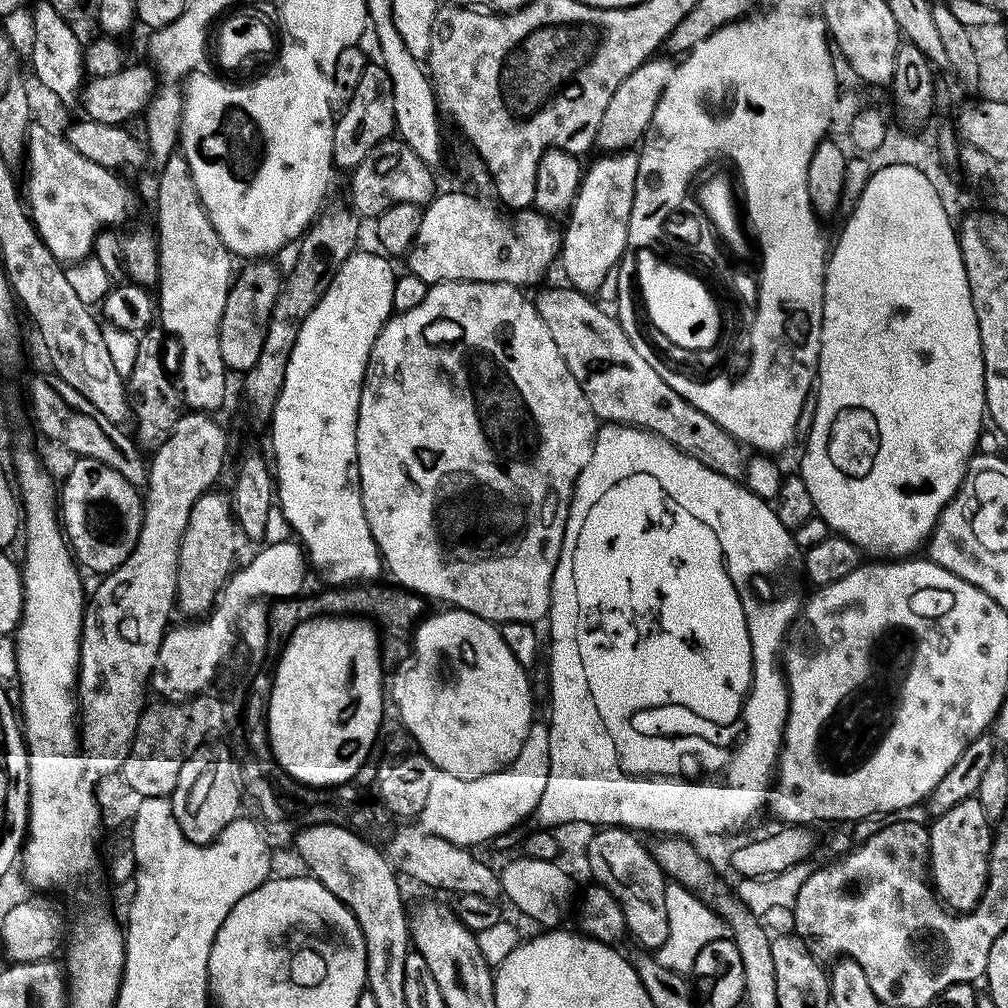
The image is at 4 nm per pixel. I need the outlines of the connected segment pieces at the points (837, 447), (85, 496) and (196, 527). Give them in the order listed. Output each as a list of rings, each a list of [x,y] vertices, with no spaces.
[[[888,166],[872,173],[866,182],[866,190],[862,190],[853,208],[856,209],[849,214],[836,240],[836,249],[833,252],[831,249],[826,260],[820,367],[814,384],[816,409],[812,429],[803,441],[804,457],[800,460],[798,474],[806,482],[806,490],[810,490],[815,515],[823,518],[835,535],[849,540],[861,553],[869,552],[872,558],[908,558],[925,547],[940,520],[940,511],[956,497],[964,481],[964,473],[968,471],[968,462],[977,451],[980,434],[986,424],[982,346],[958,232],[946,216],[942,201],[930,186],[929,179],[912,166]]]
[[[80,458],[75,463],[58,492],[64,535],[81,569],[107,574],[130,558],[138,542],[144,524],[142,496],[118,470],[102,462]]]
[[[209,490],[194,502],[190,510],[190,518],[186,522],[186,530],[180,535],[180,549],[178,550],[178,570],[176,571],[176,604],[185,612],[185,617],[200,618],[215,605],[219,595],[224,590],[229,576],[234,571],[236,560],[236,536],[238,525],[232,512],[232,502],[227,495],[217,490]]]

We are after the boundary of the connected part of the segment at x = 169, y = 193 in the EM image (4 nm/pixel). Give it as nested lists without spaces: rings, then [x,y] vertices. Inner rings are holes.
[[[177,150],[167,162],[159,165],[160,181],[156,184],[156,224],[154,231],[160,250],[160,282],[158,285],[158,324],[180,343],[180,376],[178,387],[182,400],[189,409],[197,412],[215,413],[224,404],[228,392],[229,373],[222,362],[222,350],[218,350],[218,330],[222,314],[226,310],[226,298],[234,283],[234,257],[228,247],[218,238],[190,174],[190,166],[184,153]]]

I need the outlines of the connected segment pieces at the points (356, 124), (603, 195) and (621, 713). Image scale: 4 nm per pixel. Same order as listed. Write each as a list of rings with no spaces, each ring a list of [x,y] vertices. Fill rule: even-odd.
[[[369,62],[362,79],[358,82],[358,90],[354,90],[354,98],[347,101],[344,113],[339,113],[332,130],[332,163],[337,169],[351,170],[356,168],[370,154],[374,146],[389,139],[395,133],[394,118],[394,86],[390,82],[390,74],[379,62]]]
[[[625,150],[604,154],[592,165],[587,165],[580,178],[576,201],[567,213],[568,225],[563,225],[558,264],[564,267],[569,285],[585,294],[599,293],[606,274],[617,267],[615,264],[629,247],[628,227],[630,210],[634,202],[634,190],[638,178],[638,156],[635,151]]]
[[[605,423],[605,424],[604,424],[604,425],[603,425],[603,426],[600,426],[600,427],[597,427],[597,429],[596,429],[596,441],[595,441],[595,442],[594,442],[594,446],[593,446],[593,447],[592,447],[592,457],[591,457],[591,458],[590,458],[590,462],[589,462],[589,463],[588,463],[588,466],[587,466],[587,468],[583,468],[583,469],[582,469],[582,470],[581,470],[581,472],[580,472],[580,476],[579,476],[579,477],[578,477],[578,479],[577,479],[577,480],[576,480],[576,484],[575,484],[575,485],[574,485],[574,486],[573,486],[573,488],[572,488],[572,500],[571,500],[571,501],[570,501],[570,503],[568,503],[568,521],[567,521],[567,522],[566,522],[566,526],[565,526],[565,527],[564,527],[564,541],[563,541],[563,542],[562,542],[562,550],[561,550],[561,551],[560,551],[560,557],[559,557],[559,558],[558,558],[558,562],[557,562],[557,563],[556,563],[556,569],[555,569],[555,570],[554,570],[554,578],[553,578],[553,579],[552,579],[552,604],[551,604],[551,605],[550,605],[550,607],[549,607],[549,608],[548,608],[548,614],[547,614],[547,617],[546,617],[546,625],[547,625],[547,624],[548,624],[548,632],[549,632],[549,634],[550,634],[550,635],[552,635],[552,649],[550,649],[550,650],[549,650],[549,652],[548,652],[548,670],[546,670],[546,677],[547,677],[547,683],[548,683],[548,684],[549,684],[549,683],[551,683],[551,682],[552,682],[552,681],[553,681],[553,680],[556,680],[556,688],[548,688],[548,698],[550,698],[550,706],[551,706],[551,708],[552,708],[552,718],[551,718],[551,719],[550,719],[550,718],[549,718],[549,720],[548,720],[548,725],[549,725],[549,730],[548,730],[548,737],[549,737],[549,738],[550,738],[550,770],[549,770],[549,771],[548,771],[548,777],[547,777],[547,778],[546,778],[546,790],[542,790],[542,798],[541,798],[541,799],[540,799],[540,801],[539,801],[539,802],[538,802],[538,806],[537,806],[537,807],[536,807],[536,810],[535,810],[535,813],[534,813],[534,820],[537,820],[537,822],[538,822],[538,824],[537,824],[537,825],[539,825],[539,827],[540,827],[540,828],[541,828],[541,829],[547,829],[547,830],[556,830],[556,829],[558,829],[558,828],[557,828],[557,827],[558,827],[558,826],[559,826],[559,824],[596,824],[596,825],[595,825],[595,826],[619,826],[619,827],[621,827],[621,828],[627,828],[627,829],[629,829],[629,830],[633,830],[633,831],[636,831],[636,832],[641,832],[641,833],[644,833],[644,832],[656,832],[656,833],[655,833],[655,834],[657,834],[657,835],[660,835],[660,836],[661,836],[661,835],[669,835],[669,836],[683,836],[683,837],[684,837],[684,839],[691,839],[691,840],[699,840],[699,839],[698,839],[698,838],[702,838],[702,837],[704,837],[704,836],[720,836],[720,835],[722,835],[722,834],[723,834],[723,832],[732,832],[732,831],[734,831],[734,830],[735,830],[735,828],[744,828],[744,827],[746,827],[746,826],[747,826],[747,824],[748,824],[748,823],[750,823],[750,822],[751,822],[751,820],[752,820],[752,819],[754,819],[754,818],[755,818],[755,816],[756,816],[756,812],[760,812],[760,811],[762,811],[762,810],[763,810],[763,808],[764,808],[764,811],[765,811],[765,808],[766,808],[766,805],[767,805],[767,804],[768,804],[768,803],[769,803],[769,800],[770,800],[770,789],[771,789],[771,788],[772,788],[772,787],[773,787],[773,784],[774,784],[774,774],[773,774],[773,771],[772,771],[772,769],[775,769],[775,768],[776,768],[776,767],[777,767],[777,764],[778,764],[778,761],[779,761],[779,758],[780,758],[780,750],[781,750],[781,747],[782,747],[782,745],[783,745],[783,743],[784,743],[784,724],[785,724],[785,722],[787,722],[787,720],[788,720],[788,685],[787,685],[787,683],[786,683],[786,681],[785,681],[785,678],[784,678],[784,674],[783,674],[783,671],[782,671],[782,664],[781,664],[781,661],[780,661],[780,659],[781,659],[781,656],[782,656],[782,649],[783,649],[783,647],[784,647],[784,645],[785,645],[785,643],[786,643],[786,637],[787,637],[787,635],[788,635],[788,629],[789,629],[789,628],[791,628],[791,627],[792,627],[792,622],[793,622],[793,620],[795,620],[795,619],[796,619],[796,617],[797,617],[797,616],[799,616],[799,615],[800,615],[800,610],[801,610],[801,607],[802,607],[802,601],[803,601],[803,600],[804,600],[804,599],[805,599],[805,596],[806,596],[806,592],[803,592],[803,590],[802,590],[802,589],[800,589],[800,578],[801,578],[801,579],[802,579],[802,552],[801,552],[801,549],[799,549],[799,548],[797,548],[797,546],[796,546],[796,542],[795,542],[795,539],[794,539],[794,536],[793,536],[793,533],[792,533],[792,532],[791,532],[791,531],[790,531],[790,530],[789,530],[789,529],[788,529],[788,528],[787,528],[787,527],[786,527],[786,526],[782,526],[782,522],[778,522],[778,514],[777,514],[777,513],[776,513],[776,509],[775,509],[775,507],[773,507],[773,505],[772,505],[772,504],[771,504],[771,503],[769,503],[769,501],[766,501],[766,500],[763,500],[763,499],[762,499],[762,497],[758,497],[758,496],[756,496],[756,495],[755,495],[755,494],[754,494],[754,493],[752,493],[752,492],[751,492],[751,491],[750,491],[750,489],[748,489],[748,488],[746,488],[746,487],[745,487],[745,485],[744,485],[744,484],[743,484],[743,483],[740,483],[740,482],[737,482],[737,481],[735,481],[735,480],[731,480],[731,479],[729,479],[729,477],[728,477],[728,476],[723,476],[723,475],[722,475],[722,474],[718,474],[718,473],[717,473],[717,472],[715,472],[715,471],[714,471],[714,470],[710,470],[710,469],[709,469],[709,468],[708,468],[708,467],[706,467],[706,466],[705,466],[705,465],[704,465],[704,464],[703,464],[703,463],[702,463],[702,462],[698,462],[698,461],[697,461],[697,460],[696,460],[696,459],[694,459],[694,457],[693,457],[693,456],[687,456],[687,455],[686,455],[686,454],[685,454],[685,452],[682,452],[682,451],[680,451],[680,449],[678,449],[678,448],[676,448],[676,447],[674,447],[674,446],[673,446],[673,444],[671,444],[671,443],[670,443],[670,442],[666,442],[666,441],[665,441],[665,440],[663,440],[663,439],[662,439],[662,437],[660,437],[660,436],[656,436],[656,435],[655,435],[655,434],[653,434],[653,433],[652,433],[652,432],[646,432],[646,431],[644,431],[644,429],[642,429],[642,428],[633,428],[633,427],[632,427],[632,425],[631,425],[631,424],[609,424],[609,423]],[[766,724],[768,724],[768,725],[769,725],[769,726],[770,726],[770,727],[771,727],[771,728],[772,728],[772,730],[771,730],[771,732],[772,732],[772,736],[763,736],[763,735],[759,735],[759,736],[758,736],[758,737],[760,737],[760,740],[752,740],[752,736],[745,736],[745,733],[747,733],[747,732],[751,732],[751,731],[753,731],[753,730],[755,730],[755,729],[756,729],[756,728],[757,728],[757,727],[758,727],[758,726],[761,726],[761,725],[766,725]]]

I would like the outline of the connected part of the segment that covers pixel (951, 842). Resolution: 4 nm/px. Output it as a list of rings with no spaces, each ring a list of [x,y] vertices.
[[[969,798],[958,802],[941,816],[935,817],[931,824],[932,833],[929,836],[927,833],[926,836],[926,868],[930,873],[931,887],[934,889],[935,895],[953,913],[971,912],[988,884],[988,855],[992,849],[992,837],[994,835],[990,821],[986,818],[986,814],[977,800]]]

